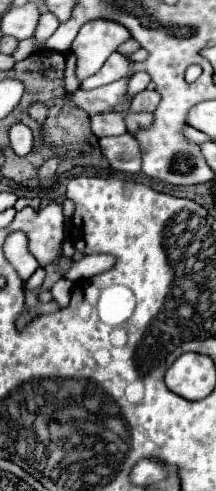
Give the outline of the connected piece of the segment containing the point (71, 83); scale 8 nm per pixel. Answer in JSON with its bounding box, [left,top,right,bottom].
[64,54,79,92]

